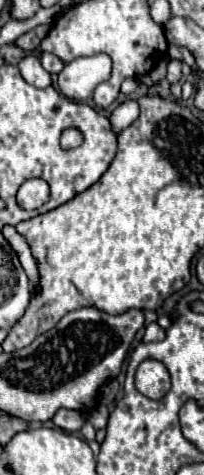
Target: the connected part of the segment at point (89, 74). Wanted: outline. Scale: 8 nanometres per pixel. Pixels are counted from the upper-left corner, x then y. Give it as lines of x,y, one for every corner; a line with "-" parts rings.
93,54
87,58
77,58
69,64
59,74
59,88
61,92
77,102
83,102
91,98
93,90
109,80
111,76
111,58
109,54

